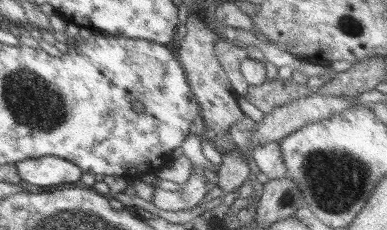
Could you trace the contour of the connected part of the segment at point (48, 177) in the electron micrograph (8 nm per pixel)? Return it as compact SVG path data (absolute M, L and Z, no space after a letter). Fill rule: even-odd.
M56 156L22 160L16 164L16 169L22 182L39 188L71 184L84 173L76 164Z

